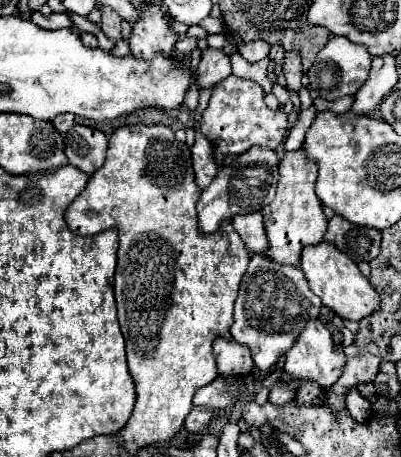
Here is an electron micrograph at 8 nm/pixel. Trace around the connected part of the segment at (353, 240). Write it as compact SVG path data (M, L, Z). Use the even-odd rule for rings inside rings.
M333 216L325 234L327 242L333 242L355 262L371 262L381 250L381 232L347 222L343 216Z

